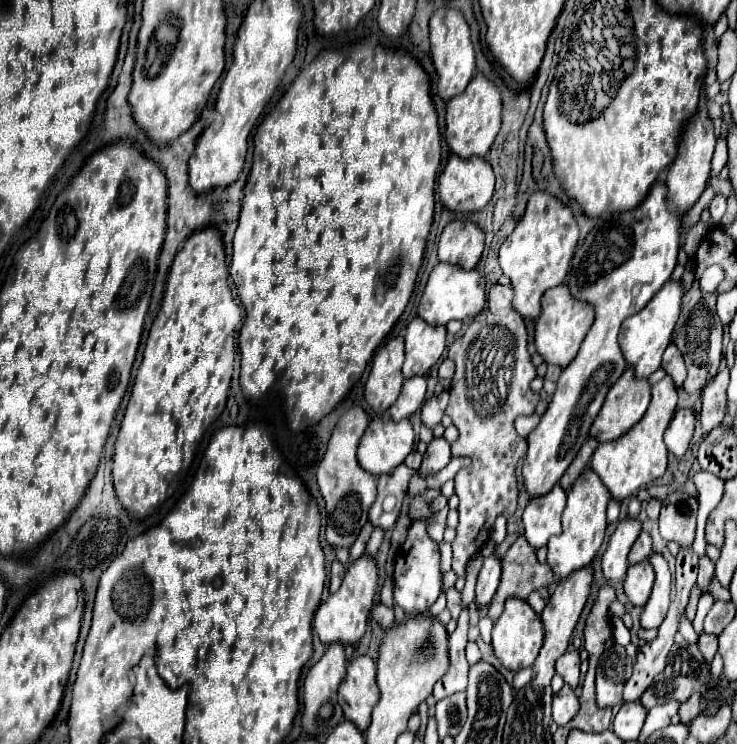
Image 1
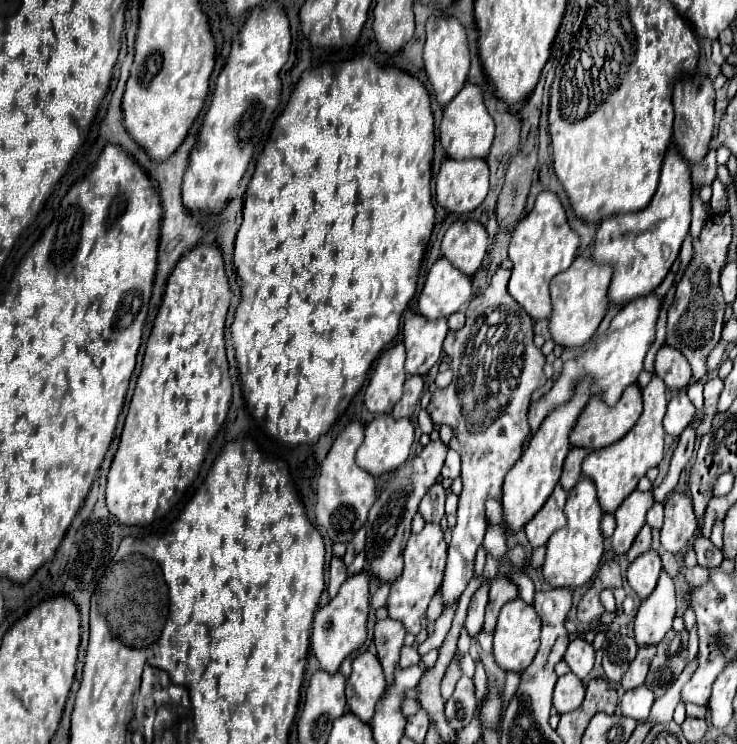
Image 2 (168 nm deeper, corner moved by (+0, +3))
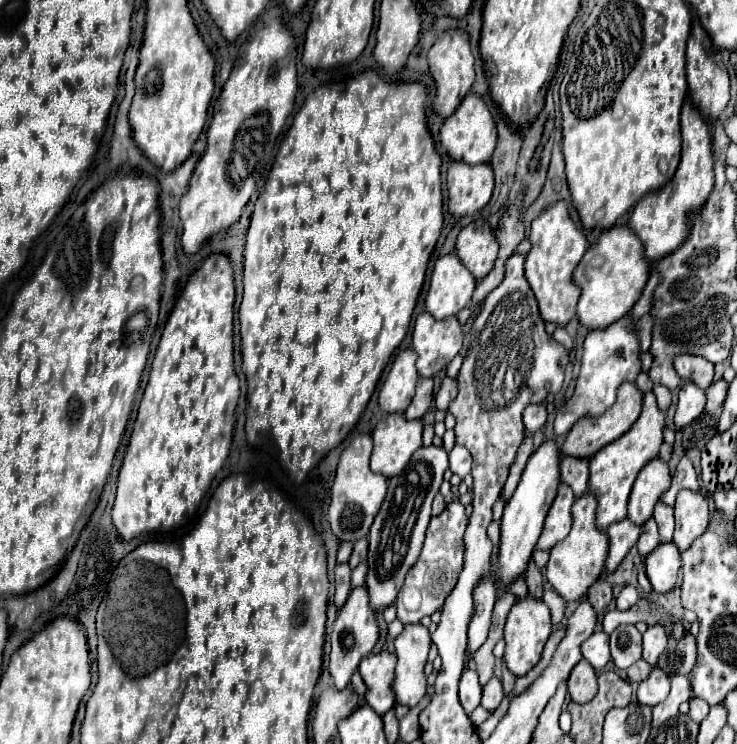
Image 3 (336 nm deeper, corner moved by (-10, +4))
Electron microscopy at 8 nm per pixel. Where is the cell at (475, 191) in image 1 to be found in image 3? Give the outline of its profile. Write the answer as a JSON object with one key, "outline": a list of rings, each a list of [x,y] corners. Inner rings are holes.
{"outline":[[[453,162],[447,170],[447,196],[449,212],[459,216],[469,216],[479,212],[493,194],[493,168],[491,164],[469,166],[463,162]]]}

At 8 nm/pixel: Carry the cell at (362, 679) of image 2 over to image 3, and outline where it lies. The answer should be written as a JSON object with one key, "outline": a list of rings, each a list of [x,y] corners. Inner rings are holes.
{"outline":[[[387,650],[379,654],[371,654],[363,658],[359,664],[361,678],[367,686],[365,700],[379,716],[383,716],[395,702],[395,692],[393,692],[395,664],[397,664],[397,656]]]}

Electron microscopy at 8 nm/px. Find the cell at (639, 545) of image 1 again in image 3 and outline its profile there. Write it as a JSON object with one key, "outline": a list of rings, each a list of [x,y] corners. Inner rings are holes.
{"outline":[[[647,520],[649,524],[645,524],[641,530],[641,536],[639,536],[639,542],[637,542],[637,548],[639,548],[639,554],[645,558],[651,550],[655,550],[659,546],[659,532],[657,532],[657,524],[655,520]]]}

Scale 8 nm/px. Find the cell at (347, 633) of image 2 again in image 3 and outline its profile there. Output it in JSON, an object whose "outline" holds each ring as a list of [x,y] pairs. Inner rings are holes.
{"outline":[[[353,588],[345,606],[337,612],[331,630],[331,654],[329,654],[329,672],[335,680],[337,688],[347,688],[351,684],[351,674],[357,670],[361,658],[371,654],[373,646],[379,640],[379,628],[375,622],[375,612],[369,606],[369,592],[367,588]]]}

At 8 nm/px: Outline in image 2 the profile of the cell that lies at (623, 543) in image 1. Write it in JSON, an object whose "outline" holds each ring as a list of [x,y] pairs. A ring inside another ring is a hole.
{"outline":[[[635,489],[615,511],[615,533],[611,537],[613,541],[613,549],[617,555],[627,553],[633,539],[637,537],[637,533],[641,531],[641,527],[645,525],[645,515],[649,511],[649,507],[655,503],[653,493],[651,491],[639,491]]]}

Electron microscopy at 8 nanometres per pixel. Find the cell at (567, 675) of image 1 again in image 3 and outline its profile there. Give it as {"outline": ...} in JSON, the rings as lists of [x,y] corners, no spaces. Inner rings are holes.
{"outline":[[[593,632],[581,646],[583,658],[595,668],[601,670],[609,662],[609,636],[605,632]]]}

